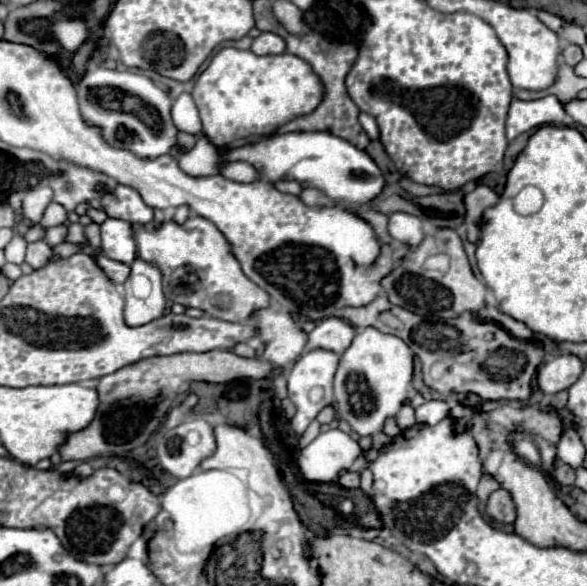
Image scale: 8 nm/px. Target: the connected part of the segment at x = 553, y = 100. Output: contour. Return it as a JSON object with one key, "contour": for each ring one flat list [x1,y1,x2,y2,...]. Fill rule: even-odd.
{"contour":[[546,96,532,102,514,98,506,120,506,136,508,140,514,140,516,136,532,128,540,128,544,124,562,124,564,116,564,104,556,96]]}

